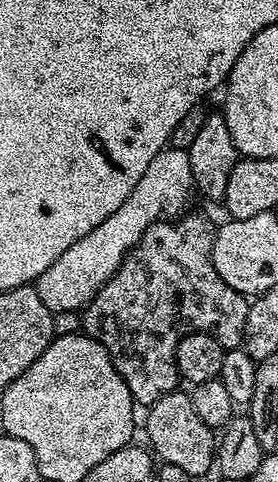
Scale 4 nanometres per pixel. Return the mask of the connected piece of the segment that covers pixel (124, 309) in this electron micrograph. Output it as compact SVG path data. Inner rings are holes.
M186 213L181 217L171 218L169 221L153 223L144 233L144 237L140 237L140 241L127 253L125 261L120 265L120 269L116 269L116 273L98 290L96 297L92 297L92 301L86 304L80 315L81 330L89 335L91 339L104 345L104 349L110 354L112 365L120 373L120 377L124 377L124 381L128 385L130 395L133 397L135 404L142 406L143 403L143 408L146 409L149 409L156 401L160 401L160 397L164 397L168 392L175 390L179 386L180 376L175 361L175 353L180 341L186 335L199 331L200 333L208 333L212 337L216 337L216 341L220 341L220 345L224 349L238 349L242 346L244 321L248 317L250 299L240 294L236 289L229 287L224 281L224 277L220 277L220 273L216 273L216 265L212 261L216 223L213 223L206 215L190 214Z

